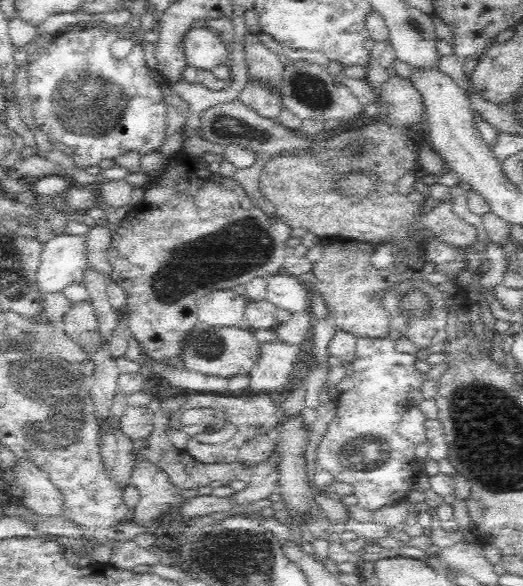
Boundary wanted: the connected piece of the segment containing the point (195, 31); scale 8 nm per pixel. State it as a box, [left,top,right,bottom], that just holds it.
[185,27,231,70]

